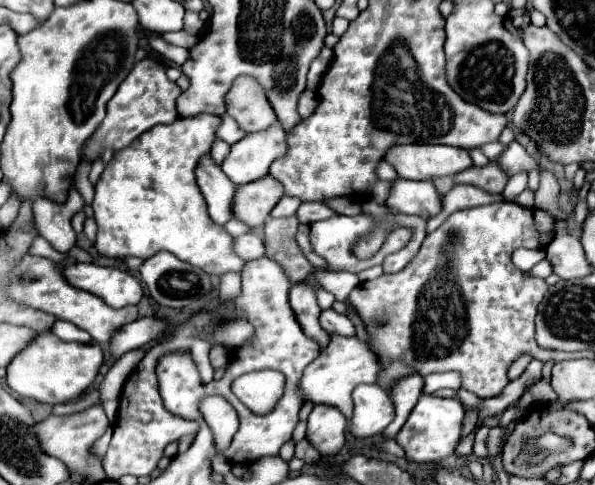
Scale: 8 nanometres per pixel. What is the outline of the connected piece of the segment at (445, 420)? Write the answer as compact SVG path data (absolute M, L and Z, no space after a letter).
M421 395L407 423L397 433L395 441L405 449L407 461L413 463L439 463L443 459L453 459L461 441L463 421L465 411L459 399L439 399L435 395Z

